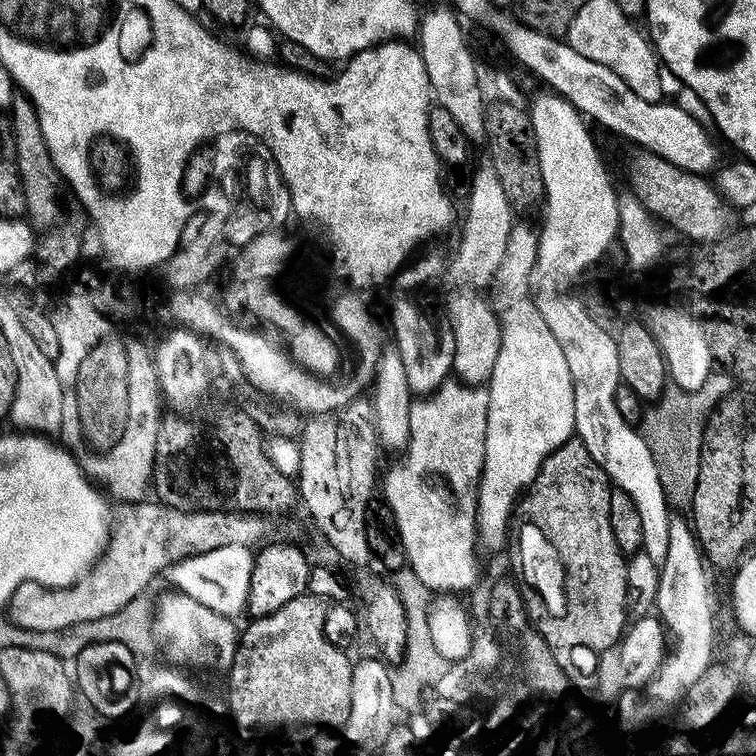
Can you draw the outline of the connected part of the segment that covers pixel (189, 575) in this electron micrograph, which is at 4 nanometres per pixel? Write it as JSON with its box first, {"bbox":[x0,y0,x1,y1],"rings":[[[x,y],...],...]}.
{"bbox":[165,546,251,620],"rings":[[[224,546],[216,550],[206,551],[203,554],[193,554],[175,561],[166,568],[165,577],[170,577],[171,584],[177,591],[201,602],[202,606],[214,610],[231,620],[238,619],[245,611],[248,597],[244,594],[244,588],[249,588],[249,574],[251,569],[244,564],[245,547]]]}

